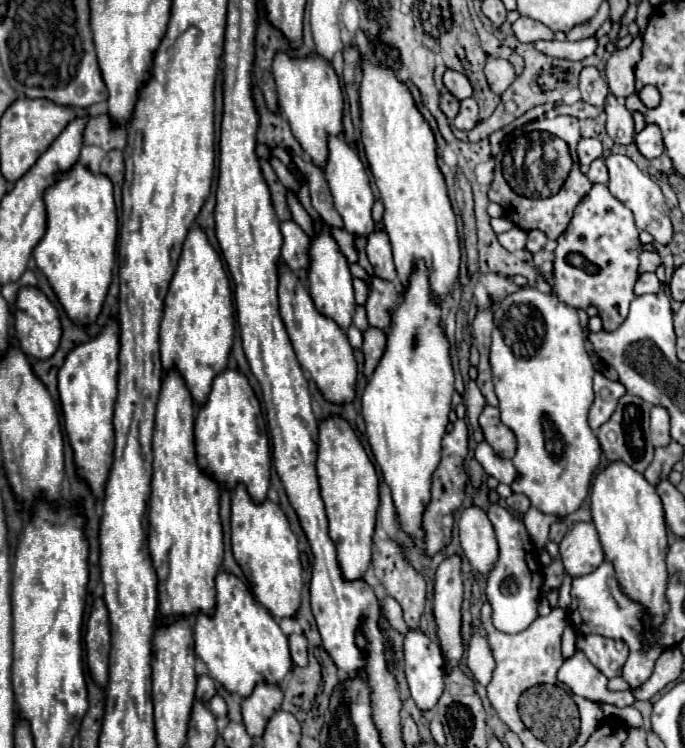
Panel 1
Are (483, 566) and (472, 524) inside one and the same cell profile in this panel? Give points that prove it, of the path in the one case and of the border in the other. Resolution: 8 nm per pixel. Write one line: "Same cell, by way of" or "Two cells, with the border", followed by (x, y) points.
Same cell, by way of (477, 557)

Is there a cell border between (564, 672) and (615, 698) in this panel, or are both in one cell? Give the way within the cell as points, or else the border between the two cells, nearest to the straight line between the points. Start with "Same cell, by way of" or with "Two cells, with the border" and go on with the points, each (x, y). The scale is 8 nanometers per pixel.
Same cell, by way of (590, 692)

